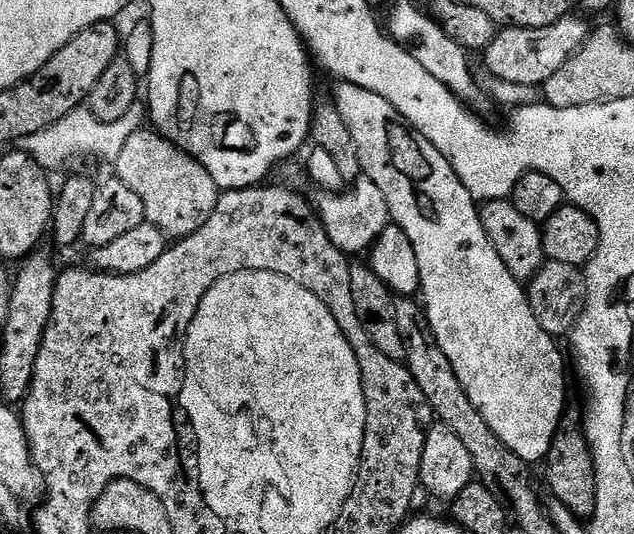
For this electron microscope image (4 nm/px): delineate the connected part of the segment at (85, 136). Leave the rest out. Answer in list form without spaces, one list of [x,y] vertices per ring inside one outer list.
[[[136,102],[129,113],[115,122],[103,123],[91,112],[90,108],[81,106],[72,113],[66,114],[56,125],[43,129],[39,133],[30,134],[29,137],[20,139],[18,150],[33,157],[43,171],[54,173],[64,167],[65,164],[79,157],[91,157],[101,159],[113,165],[125,149],[126,141],[141,131],[147,123],[147,107],[144,102]]]

